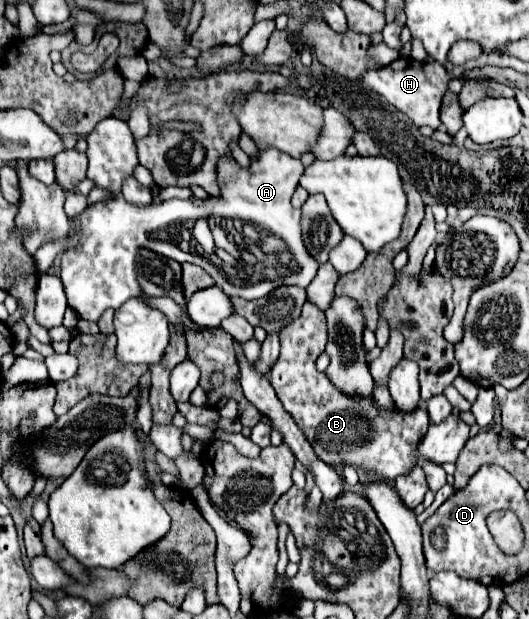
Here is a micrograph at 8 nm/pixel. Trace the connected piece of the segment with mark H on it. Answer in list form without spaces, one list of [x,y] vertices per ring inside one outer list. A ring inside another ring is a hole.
[[[399,58],[383,68],[367,70],[359,78],[359,82],[371,92],[383,96],[391,106],[409,116],[417,126],[431,126],[433,130],[437,130],[441,126],[439,120],[441,98],[447,92],[447,84],[451,78],[453,76],[439,62],[417,62],[413,58]]]

